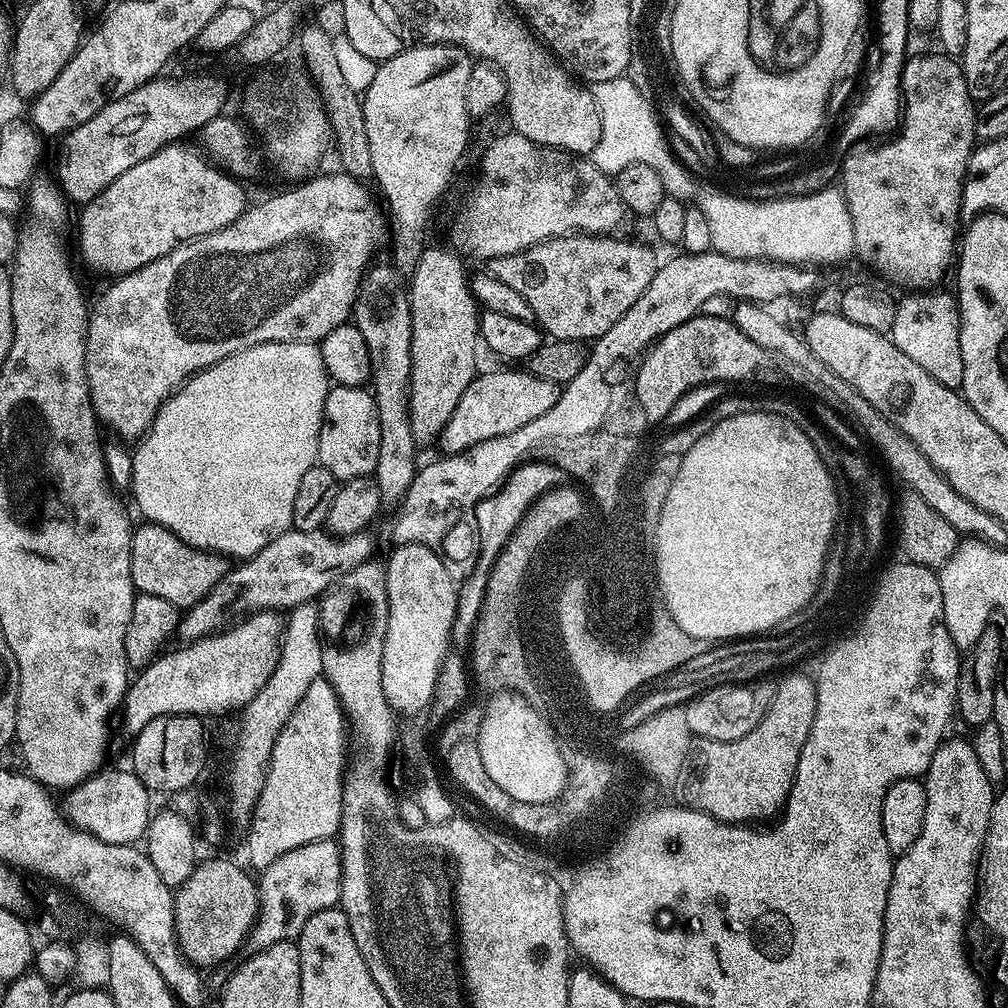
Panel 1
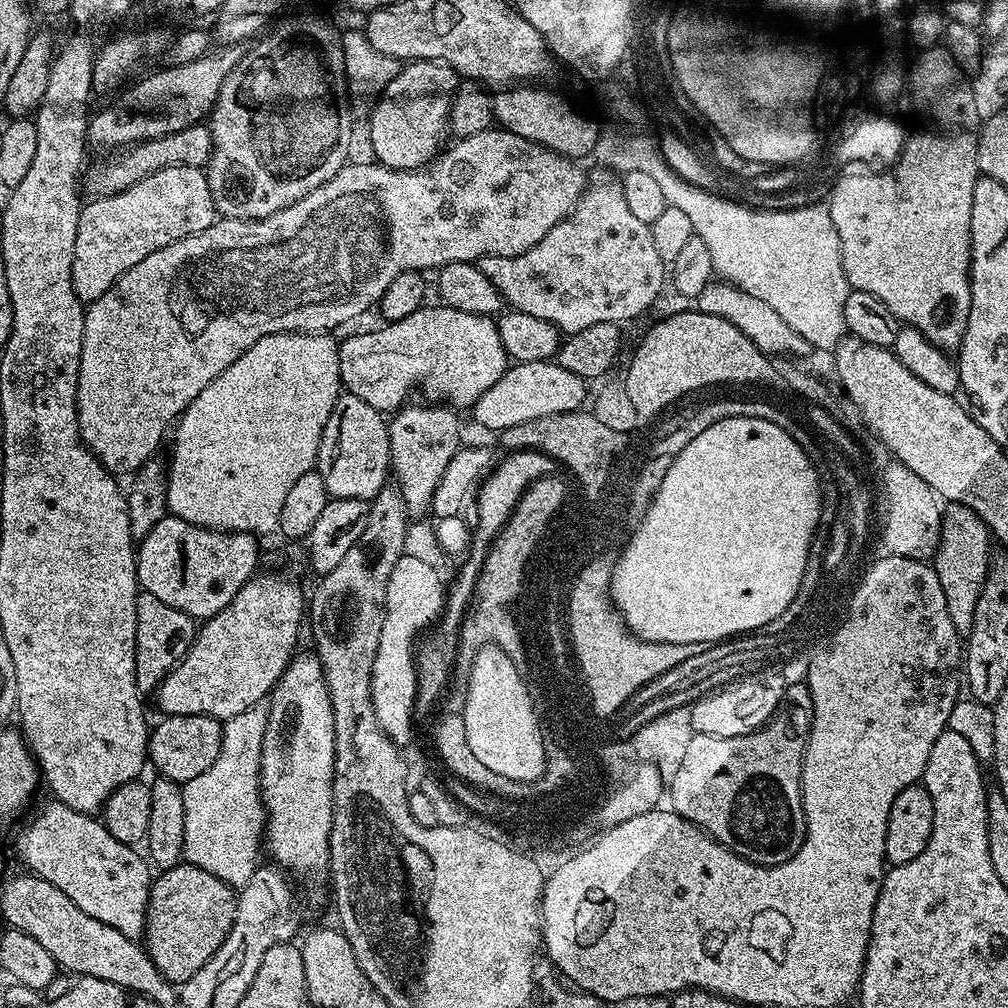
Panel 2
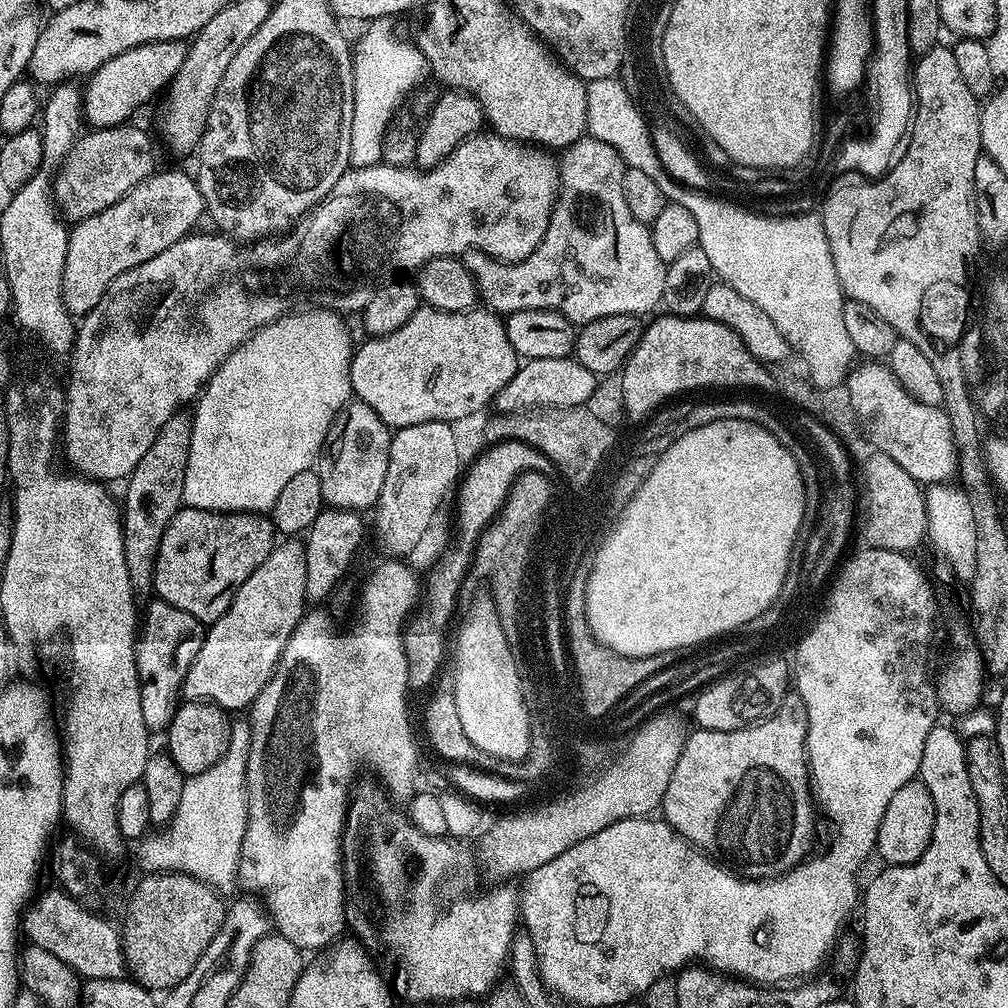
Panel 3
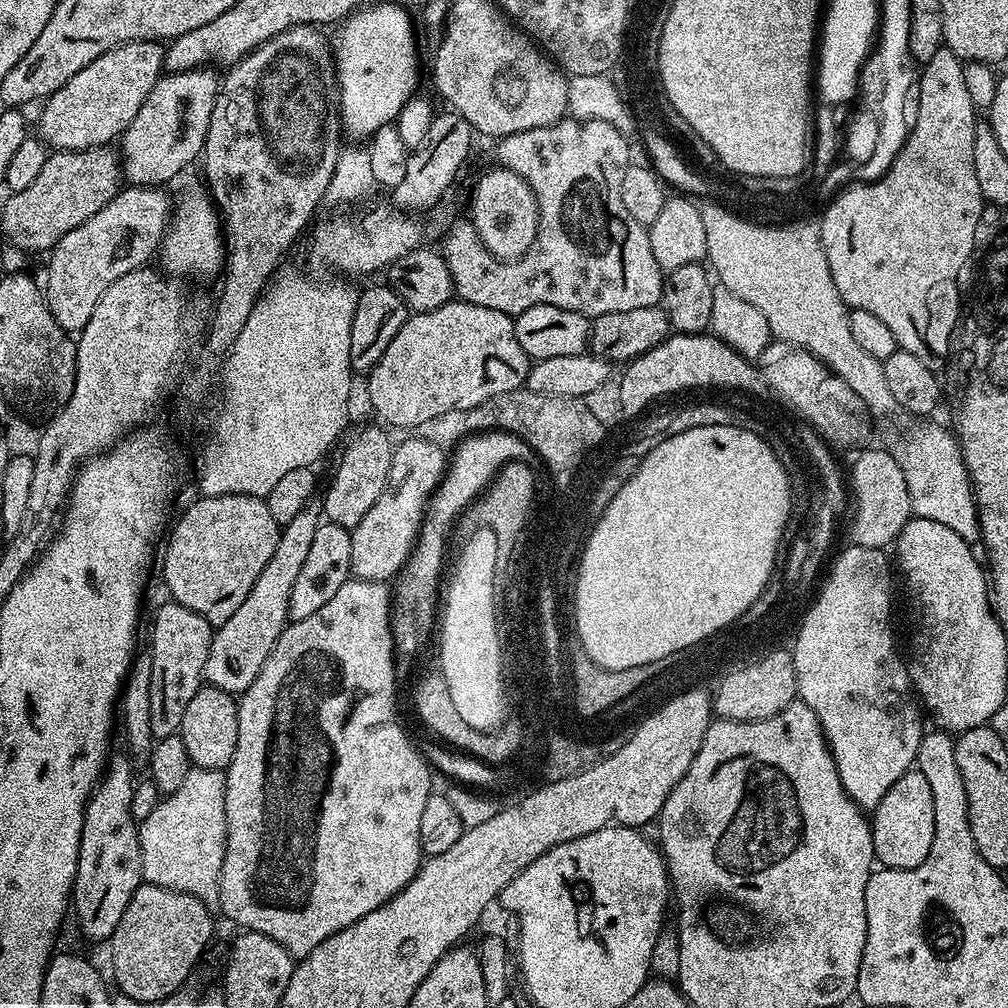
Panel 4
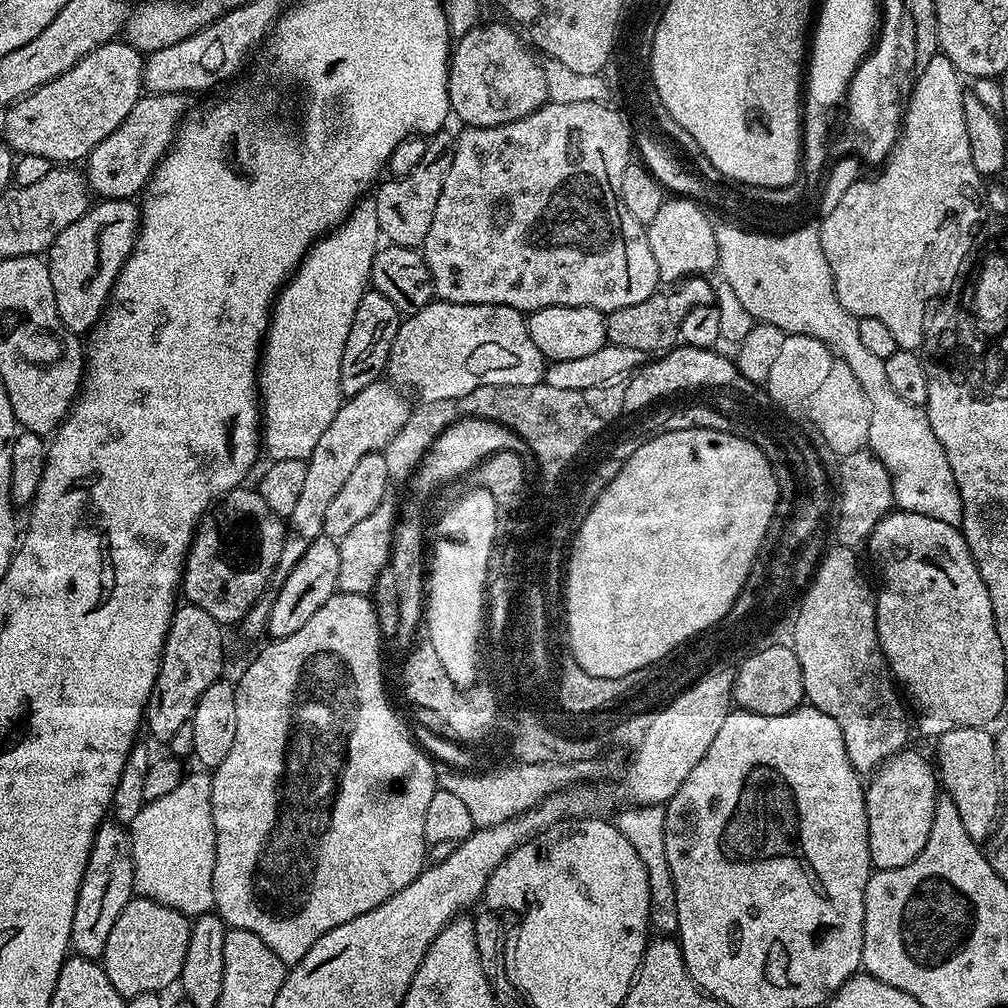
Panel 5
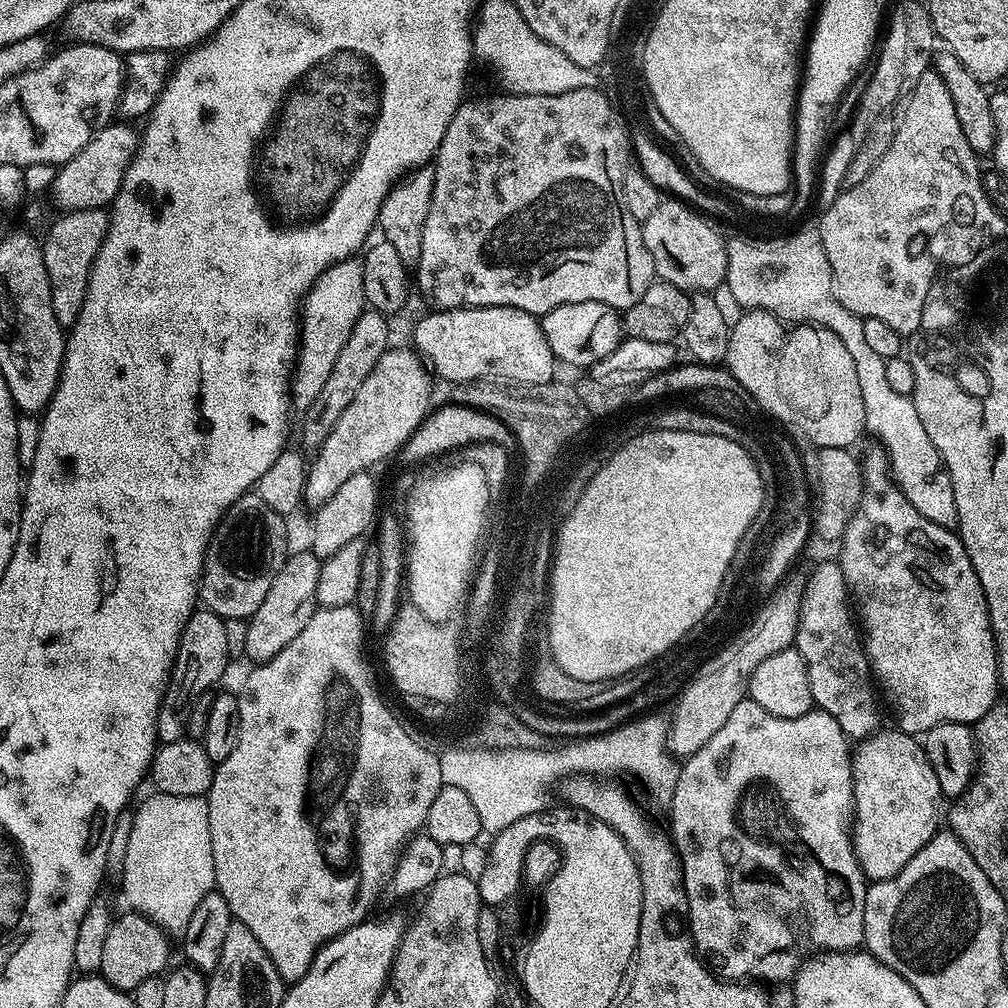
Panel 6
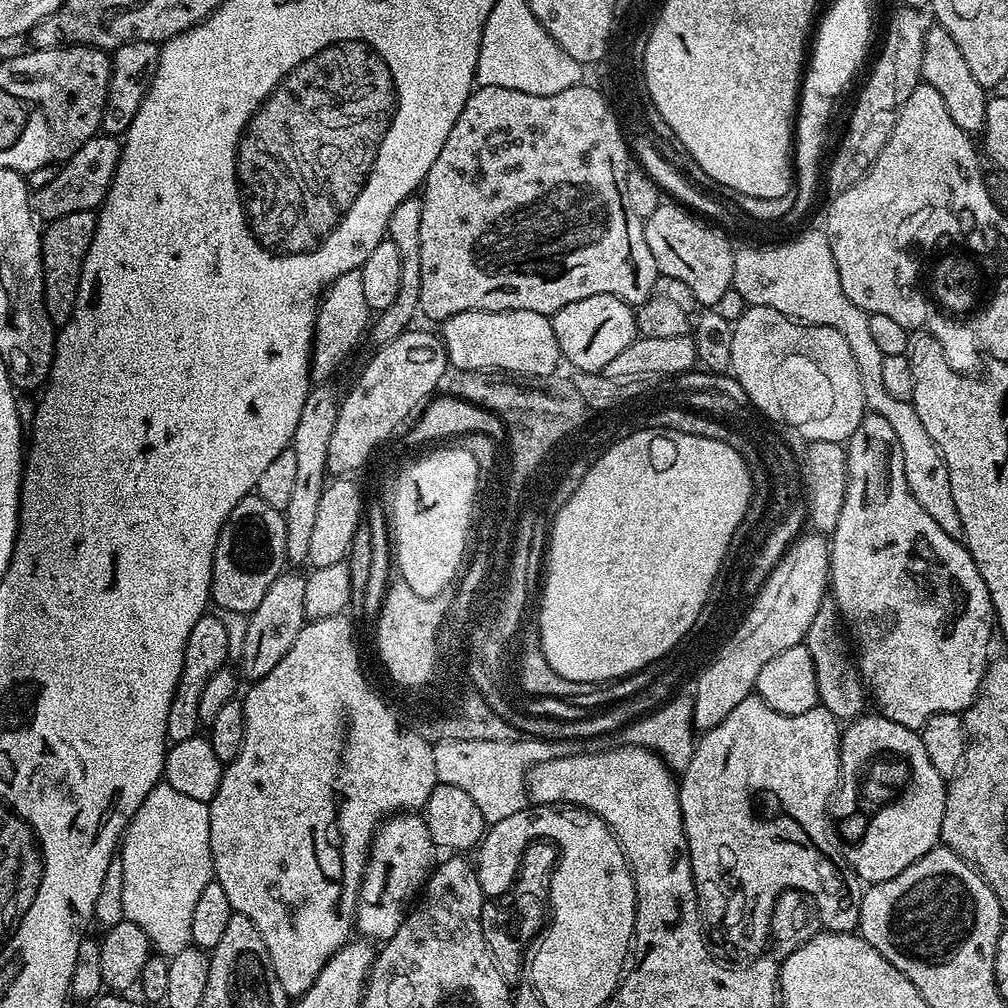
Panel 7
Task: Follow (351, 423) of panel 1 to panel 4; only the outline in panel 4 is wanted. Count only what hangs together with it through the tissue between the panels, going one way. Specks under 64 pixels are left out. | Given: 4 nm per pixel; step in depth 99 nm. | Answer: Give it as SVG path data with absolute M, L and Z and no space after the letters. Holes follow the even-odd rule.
M383 427L380 428L360 428L352 437L347 437L348 445L340 452L336 473L324 492L324 500L322 499L322 516L327 523L349 530L356 528L358 522L362 522L362 517L369 512L370 506L378 502L390 474L394 447L394 440L383 432Z

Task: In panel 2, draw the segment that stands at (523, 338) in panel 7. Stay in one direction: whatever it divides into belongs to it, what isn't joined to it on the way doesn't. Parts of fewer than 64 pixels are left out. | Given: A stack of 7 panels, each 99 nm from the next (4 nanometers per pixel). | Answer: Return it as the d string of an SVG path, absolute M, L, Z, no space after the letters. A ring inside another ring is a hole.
M425 306L414 310L414 314L410 314L401 320L394 320L385 323L385 328L376 328L373 332L360 332L357 336L348 336L345 340L339 341L340 353L338 354L338 362L340 363L340 383L346 389L347 395L362 398L362 402L370 402L370 406L374 406L385 414L395 413L397 410L409 403L411 394L415 388L420 388L420 392L425 401L439 402L453 410L471 409L473 404L478 402L478 398L482 398L482 394L486 394L486 390L490 390L490 386L494 386L494 382L498 382L498 378L502 378L502 374L507 372L510 367L510 358L506 354L506 350L502 346L502 338L498 334L498 326L496 320L491 316L483 316L482 314L466 314L466 310L454 310L447 306L439 306L440 308L431 308Z

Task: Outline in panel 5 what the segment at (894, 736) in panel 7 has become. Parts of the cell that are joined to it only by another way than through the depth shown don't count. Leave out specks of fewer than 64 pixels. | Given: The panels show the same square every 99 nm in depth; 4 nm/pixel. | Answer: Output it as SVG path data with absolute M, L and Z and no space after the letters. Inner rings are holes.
M905 750L885 760L871 773L864 789L866 818L868 819L868 845L873 869L901 868L926 846L930 826L934 822L934 806L938 799L938 776L933 765L924 756Z

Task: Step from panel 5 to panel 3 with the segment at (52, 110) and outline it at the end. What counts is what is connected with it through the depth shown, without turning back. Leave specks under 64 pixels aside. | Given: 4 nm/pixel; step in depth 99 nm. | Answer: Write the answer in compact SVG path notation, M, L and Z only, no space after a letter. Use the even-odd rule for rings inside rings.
M159 40L149 44L139 44L106 62L97 72L87 77L82 88L82 116L85 121L89 120L92 128L112 128L115 124L125 123L132 115L147 102L151 96L158 92L163 93L173 78L182 70L182 62L186 62L188 44L183 40Z

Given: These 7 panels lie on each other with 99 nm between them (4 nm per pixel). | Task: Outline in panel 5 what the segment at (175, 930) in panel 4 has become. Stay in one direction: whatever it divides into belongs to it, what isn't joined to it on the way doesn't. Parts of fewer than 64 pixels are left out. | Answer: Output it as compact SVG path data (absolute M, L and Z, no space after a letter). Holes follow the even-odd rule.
M137 895L122 910L122 914L118 914L118 922L114 922L114 927L110 930L110 938L106 938L106 950L102 957L102 967L106 978L110 978L110 986L114 986L114 990L118 990L118 994L125 998L129 996L137 996L138 994L150 994L151 992L163 993L164 988L168 988L179 981L182 974L182 962L186 962L186 948L190 946L190 934L192 933L192 920L184 916L178 910L174 910L170 906L162 906L153 900L147 900L145 896Z

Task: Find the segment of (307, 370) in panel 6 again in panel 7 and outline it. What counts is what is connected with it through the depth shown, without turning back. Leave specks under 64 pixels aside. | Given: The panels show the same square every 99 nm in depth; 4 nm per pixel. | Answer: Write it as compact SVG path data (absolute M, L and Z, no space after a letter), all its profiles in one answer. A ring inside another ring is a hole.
M355 268L342 274L326 289L319 308L316 309L316 332L312 335L312 379L328 382L333 378L336 367L352 352L360 335L370 328L370 309L366 294L362 291L362 274Z

